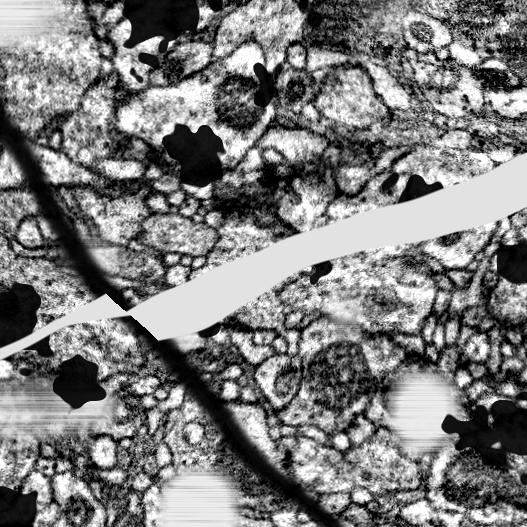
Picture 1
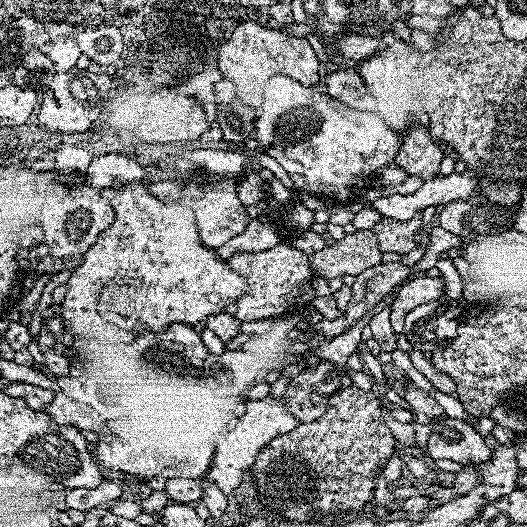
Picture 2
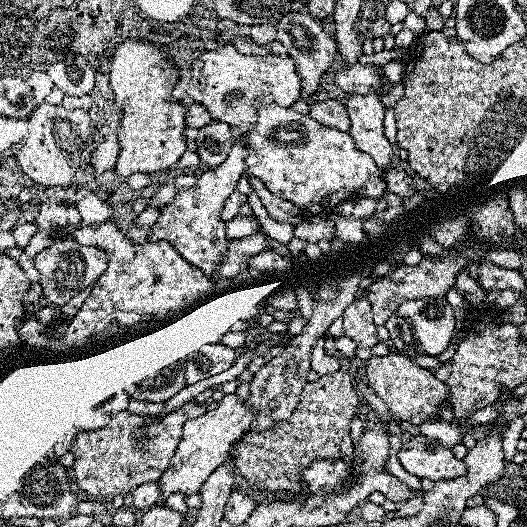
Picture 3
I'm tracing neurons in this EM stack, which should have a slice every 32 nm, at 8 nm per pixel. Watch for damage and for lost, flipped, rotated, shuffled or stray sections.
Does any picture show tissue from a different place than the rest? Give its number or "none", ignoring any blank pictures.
none

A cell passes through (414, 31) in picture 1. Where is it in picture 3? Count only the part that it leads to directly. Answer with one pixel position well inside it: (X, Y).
(76, 78)

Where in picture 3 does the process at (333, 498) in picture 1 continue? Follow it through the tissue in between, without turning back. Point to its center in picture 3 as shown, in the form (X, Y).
(150, 494)

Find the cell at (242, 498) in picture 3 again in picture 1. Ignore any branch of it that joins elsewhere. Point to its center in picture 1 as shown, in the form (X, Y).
(284, 518)

